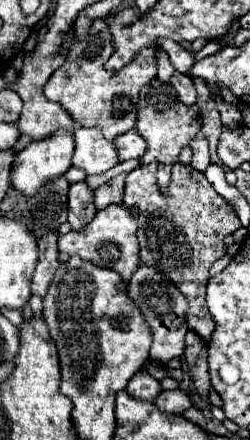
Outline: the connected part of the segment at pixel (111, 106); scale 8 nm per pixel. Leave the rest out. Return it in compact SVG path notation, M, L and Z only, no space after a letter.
M94 19L88 35L72 45L66 63L48 79L44 93L50 101L60 103L76 123L82 127L98 127L106 139L116 139L120 133L134 129L136 123L136 103L142 85L156 77L156 57L154 47L138 51L136 57L120 71L108 71L104 63L112 55L112 35L108 31L106 19Z

